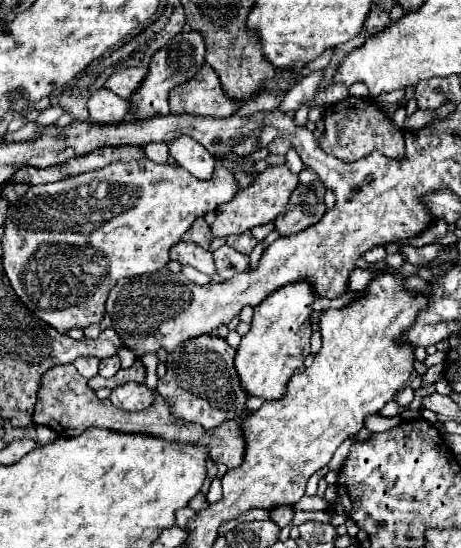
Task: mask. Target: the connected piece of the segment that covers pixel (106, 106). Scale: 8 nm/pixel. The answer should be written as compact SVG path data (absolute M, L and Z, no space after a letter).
M105 87L91 95L87 107L89 107L89 117L95 123L117 123L127 113L127 101L117 99L117 95Z

